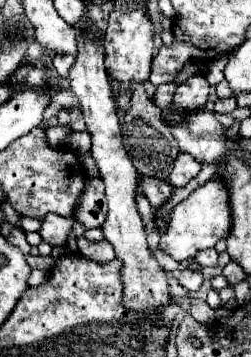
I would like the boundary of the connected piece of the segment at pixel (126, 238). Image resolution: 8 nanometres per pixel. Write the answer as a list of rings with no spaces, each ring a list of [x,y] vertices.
[[[82,41],[82,49],[76,53],[74,69],[68,73],[68,83],[74,95],[80,99],[80,109],[92,135],[92,157],[100,171],[100,179],[106,185],[106,199],[108,199],[108,215],[102,225],[102,233],[106,241],[114,247],[116,257],[124,261],[122,267],[122,283],[124,283],[124,305],[134,311],[142,313],[156,313],[156,309],[164,307],[170,297],[166,293],[166,275],[160,263],[154,259],[152,251],[146,243],[144,223],[136,209],[136,187],[138,187],[138,173],[122,145],[120,123],[116,115],[116,99],[112,85],[108,81],[104,69],[104,49],[94,49],[94,45],[86,45]]]

